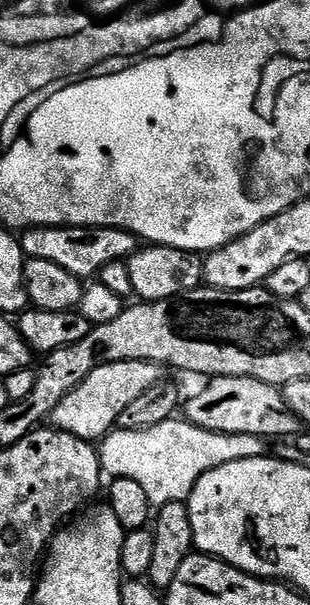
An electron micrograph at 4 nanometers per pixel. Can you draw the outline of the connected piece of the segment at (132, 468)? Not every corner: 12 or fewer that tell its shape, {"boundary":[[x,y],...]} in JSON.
{"boundary":[[185,418],[111,430],[103,473],[151,505],[189,501],[208,470],[267,451]]}

